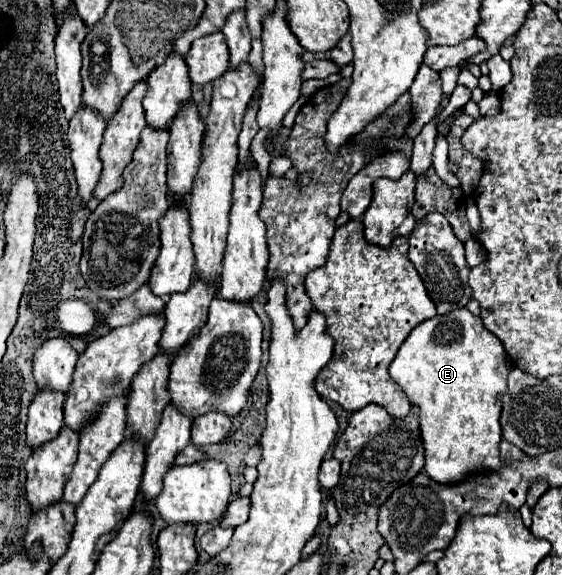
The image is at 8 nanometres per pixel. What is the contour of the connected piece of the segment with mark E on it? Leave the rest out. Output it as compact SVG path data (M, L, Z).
M454 309L446 315L436 315L420 323L408 339L402 343L396 359L390 363L390 377L408 397L410 405L418 407L420 437L424 445L424 473L440 485L456 485L474 475L500 471L500 451L498 443L502 439L500 431L500 409L502 393L506 393L506 373L508 357L498 341L484 325L480 317L474 317L466 309Z

